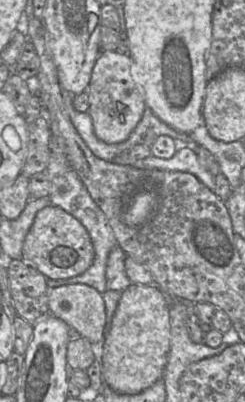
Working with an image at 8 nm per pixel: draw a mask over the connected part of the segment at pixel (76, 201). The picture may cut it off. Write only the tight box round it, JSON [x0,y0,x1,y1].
[46,153,117,294]

